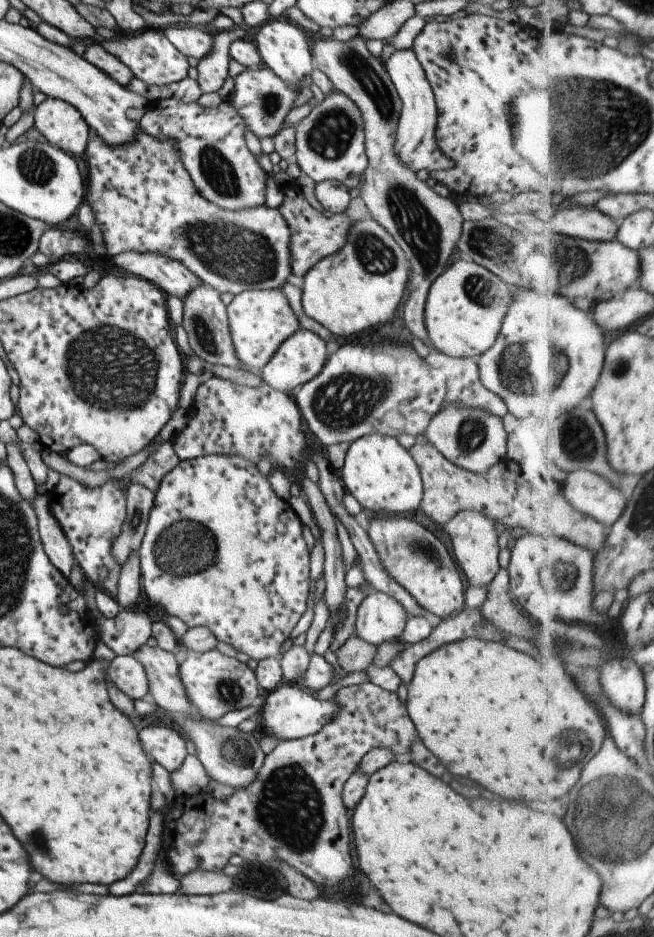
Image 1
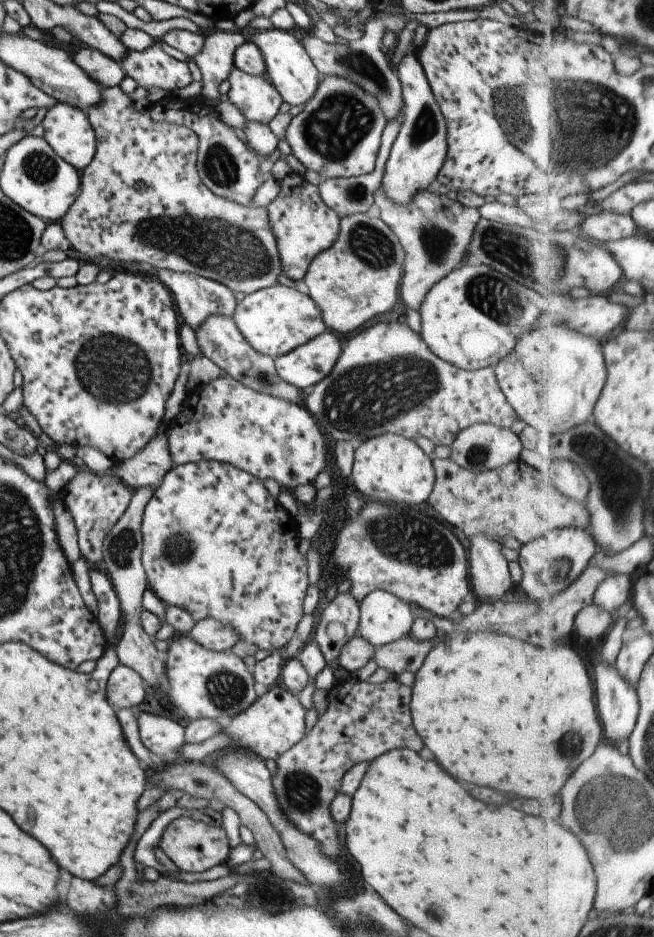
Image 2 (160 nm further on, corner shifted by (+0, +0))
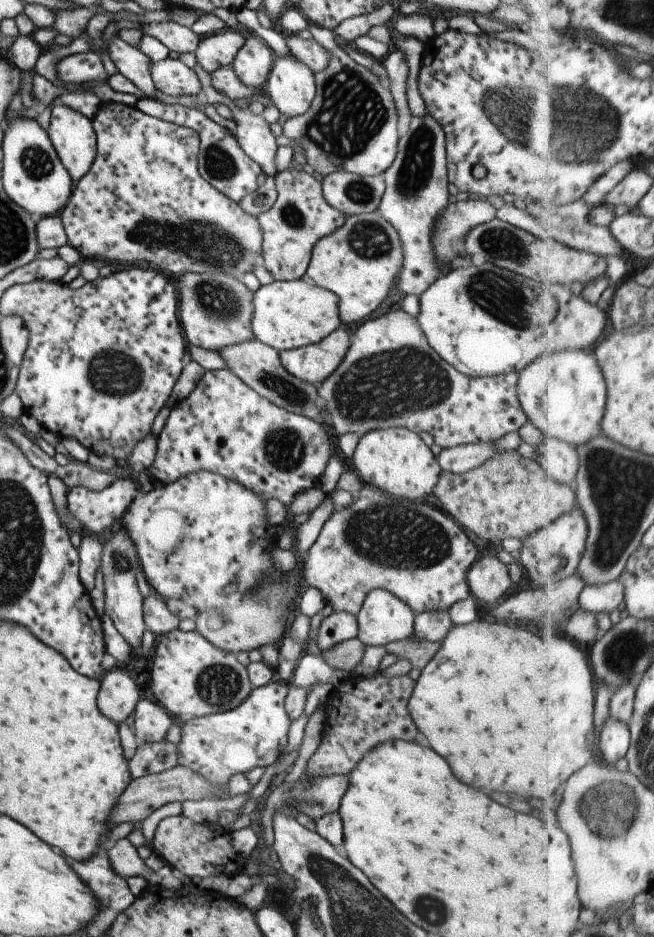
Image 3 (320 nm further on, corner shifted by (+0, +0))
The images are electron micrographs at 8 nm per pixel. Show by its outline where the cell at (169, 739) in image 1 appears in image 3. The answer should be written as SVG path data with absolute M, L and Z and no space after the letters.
M139 697L133 709L133 734L138 743L156 743L164 740L165 733L173 726L164 708Z

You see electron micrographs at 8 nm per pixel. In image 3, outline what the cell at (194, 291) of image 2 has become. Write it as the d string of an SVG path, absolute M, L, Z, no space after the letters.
M184 273L178 278L177 292L179 322L187 346L218 352L255 339L250 325L254 292L247 289L240 279L223 273Z

